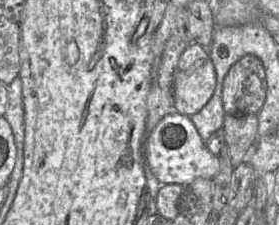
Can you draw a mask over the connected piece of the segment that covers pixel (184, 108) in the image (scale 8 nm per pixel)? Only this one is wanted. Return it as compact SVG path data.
M190 43L180 56L172 85L177 112L191 116L198 113L212 98L216 73L208 49Z

